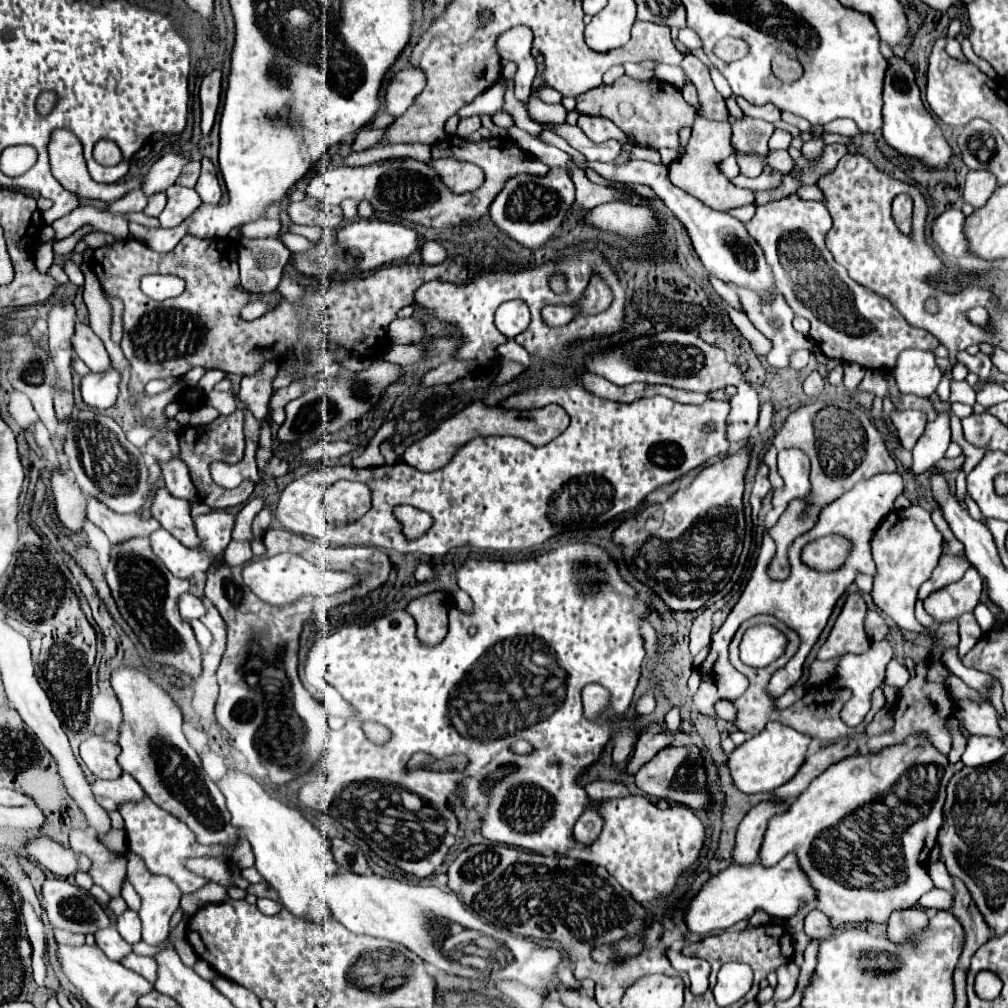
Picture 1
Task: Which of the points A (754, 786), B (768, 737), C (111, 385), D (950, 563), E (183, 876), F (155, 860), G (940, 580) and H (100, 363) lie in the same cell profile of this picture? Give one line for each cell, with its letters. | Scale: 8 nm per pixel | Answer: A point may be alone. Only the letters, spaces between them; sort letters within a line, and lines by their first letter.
A B
C
D G
E F
H

